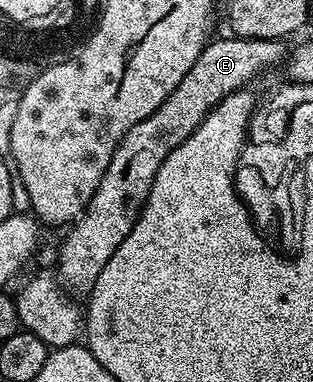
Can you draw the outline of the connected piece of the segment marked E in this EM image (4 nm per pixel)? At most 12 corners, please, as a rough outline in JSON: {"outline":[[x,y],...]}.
{"outline":[[210,39],[119,142],[73,221],[56,275],[93,291],[159,166],[285,40]]}

